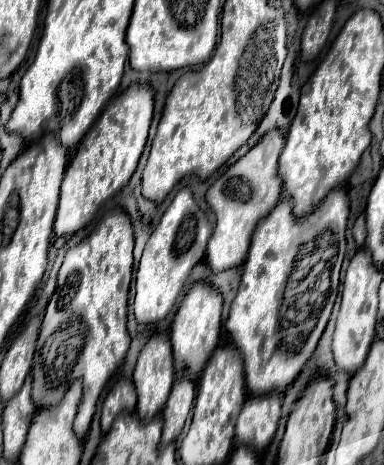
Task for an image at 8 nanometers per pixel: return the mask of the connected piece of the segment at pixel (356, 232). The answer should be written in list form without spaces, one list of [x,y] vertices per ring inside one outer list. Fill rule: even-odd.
[[[361,214],[357,220],[355,220],[355,224],[353,224],[353,238],[355,238],[355,244],[361,248],[363,246],[363,242],[365,242],[365,234],[367,234],[367,230],[365,230],[365,216]]]

